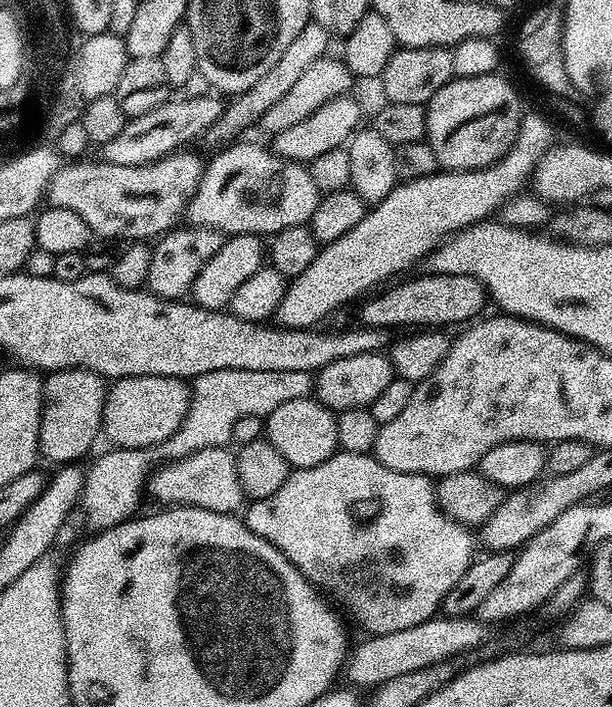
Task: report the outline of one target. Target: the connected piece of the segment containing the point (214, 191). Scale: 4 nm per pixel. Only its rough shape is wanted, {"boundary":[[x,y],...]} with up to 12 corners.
{"boundary":[[232,142],[204,164],[186,220],[228,236],[307,225],[307,167]]}

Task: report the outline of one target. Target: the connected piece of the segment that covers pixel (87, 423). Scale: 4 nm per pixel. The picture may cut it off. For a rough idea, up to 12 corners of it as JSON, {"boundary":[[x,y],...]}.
{"boundary":[[85,368],[47,373],[40,456],[83,461],[108,389]]}

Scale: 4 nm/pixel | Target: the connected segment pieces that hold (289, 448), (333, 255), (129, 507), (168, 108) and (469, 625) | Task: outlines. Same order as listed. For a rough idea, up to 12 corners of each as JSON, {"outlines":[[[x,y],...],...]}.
{"outlines":[[[315,398],[282,402],[264,436],[293,469],[338,451],[337,413]],[[525,115],[489,168],[397,183],[288,280],[275,323],[315,329],[495,217],[553,144]],[[147,448],[104,452],[84,475],[92,530],[137,515]],[[169,98],[125,119],[102,160],[140,167],[192,146],[226,104]],[[437,614],[410,630],[369,635],[342,676],[375,690],[455,661],[493,629],[475,615]]]}

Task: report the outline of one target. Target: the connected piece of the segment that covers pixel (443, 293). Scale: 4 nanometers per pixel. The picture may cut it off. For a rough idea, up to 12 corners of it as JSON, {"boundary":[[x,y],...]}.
{"boundary":[[428,272],[361,306],[365,328],[440,330],[483,313],[474,278]]}

